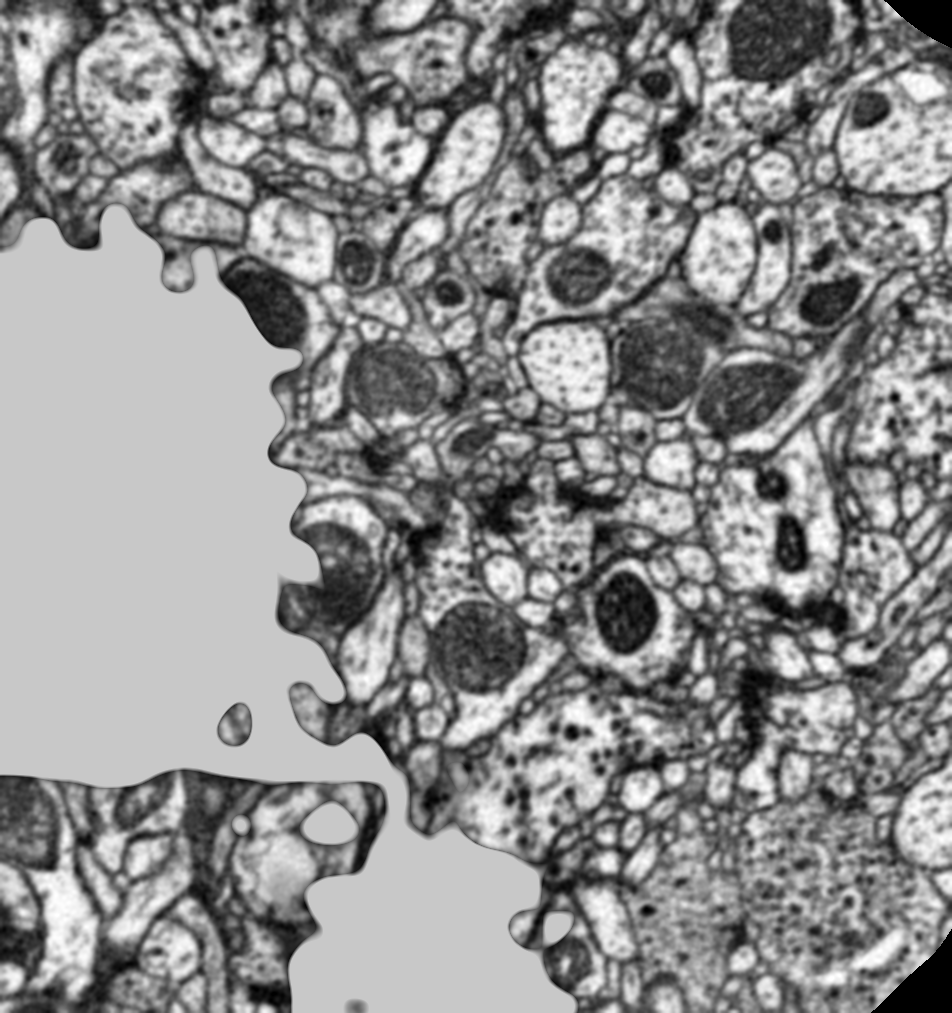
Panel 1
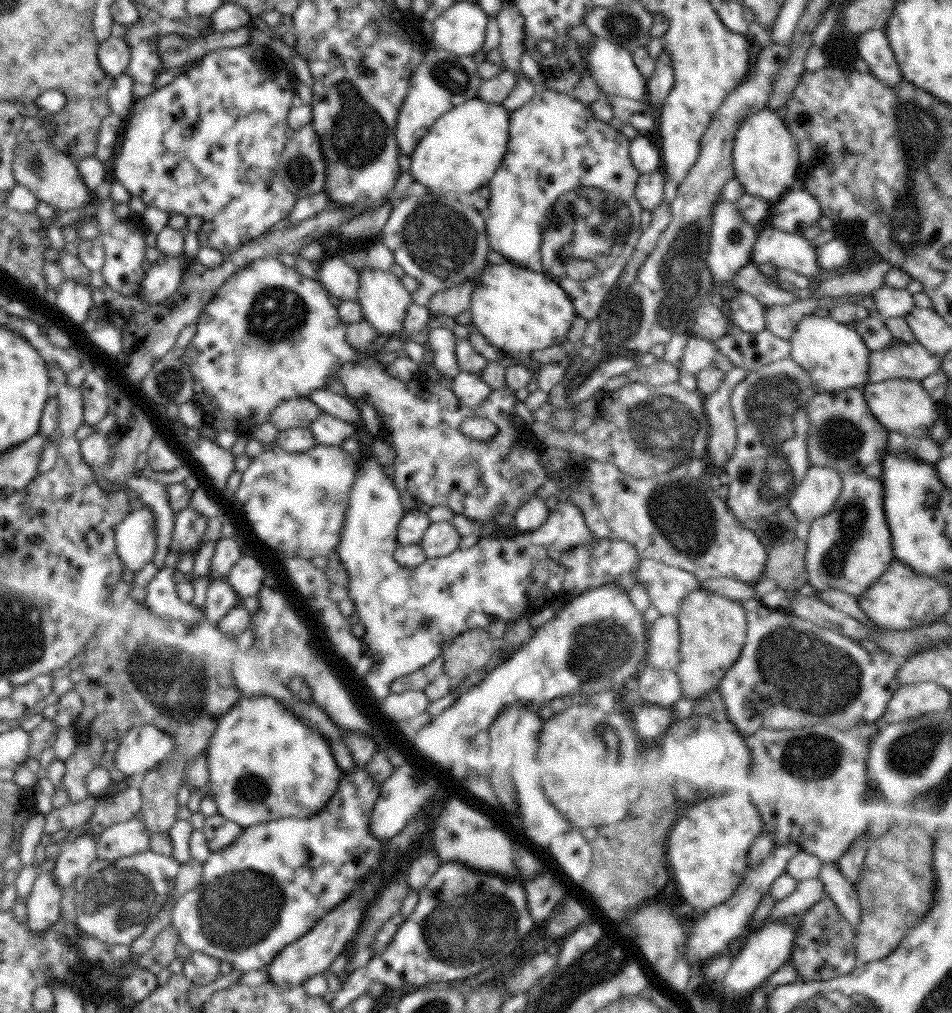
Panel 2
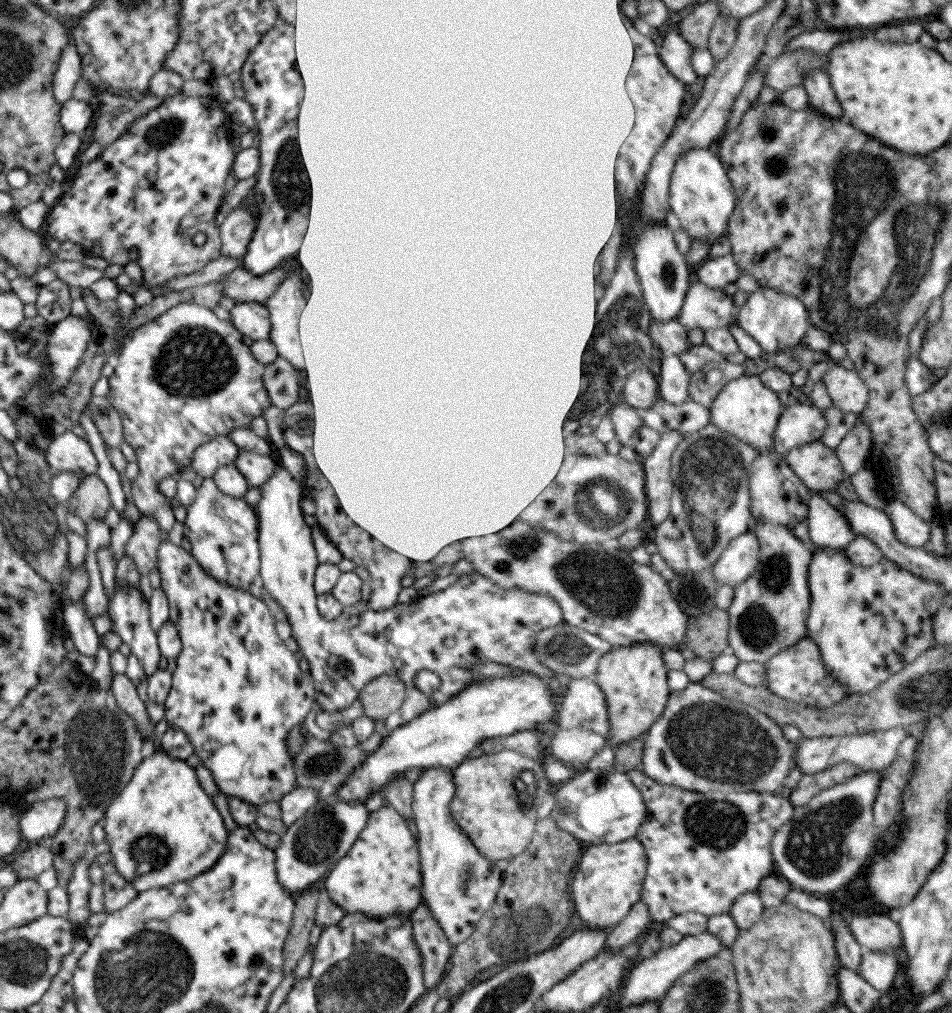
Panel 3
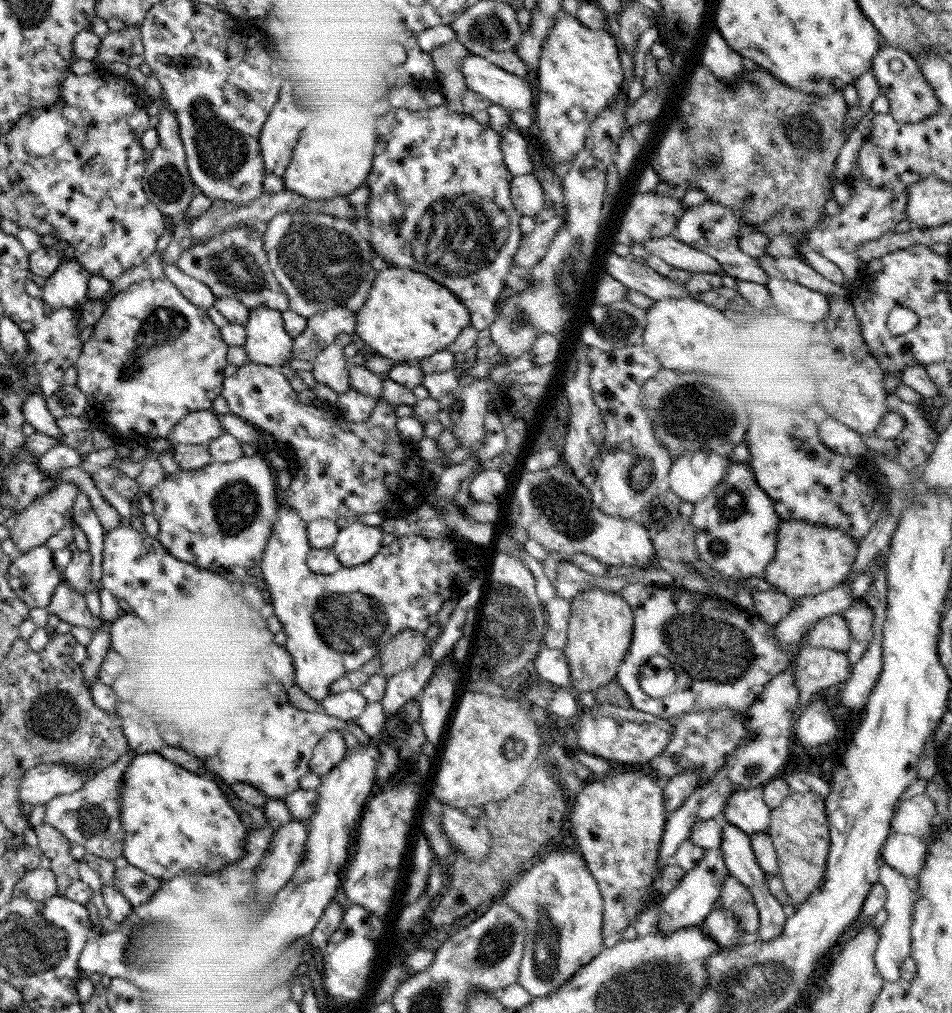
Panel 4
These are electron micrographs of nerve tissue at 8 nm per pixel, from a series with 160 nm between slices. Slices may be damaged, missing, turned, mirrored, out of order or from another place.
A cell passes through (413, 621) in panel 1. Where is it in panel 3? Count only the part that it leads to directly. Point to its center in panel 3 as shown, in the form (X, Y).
(384, 696)

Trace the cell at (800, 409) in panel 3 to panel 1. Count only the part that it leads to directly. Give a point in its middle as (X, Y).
(238, 186)

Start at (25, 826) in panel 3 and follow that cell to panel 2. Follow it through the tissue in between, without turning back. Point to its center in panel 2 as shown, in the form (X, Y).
(146, 747)

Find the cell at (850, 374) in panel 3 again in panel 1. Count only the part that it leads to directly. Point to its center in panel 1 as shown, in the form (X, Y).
(231, 144)

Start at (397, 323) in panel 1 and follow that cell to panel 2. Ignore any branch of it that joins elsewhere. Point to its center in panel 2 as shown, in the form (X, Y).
(700, 354)

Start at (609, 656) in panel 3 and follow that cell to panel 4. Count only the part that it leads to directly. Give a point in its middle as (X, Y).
(601, 626)

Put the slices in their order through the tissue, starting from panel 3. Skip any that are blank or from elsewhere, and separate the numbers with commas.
3, 2, 4, 1

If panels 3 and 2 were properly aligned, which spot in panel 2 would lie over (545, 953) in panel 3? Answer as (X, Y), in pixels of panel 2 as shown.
(645, 920)

